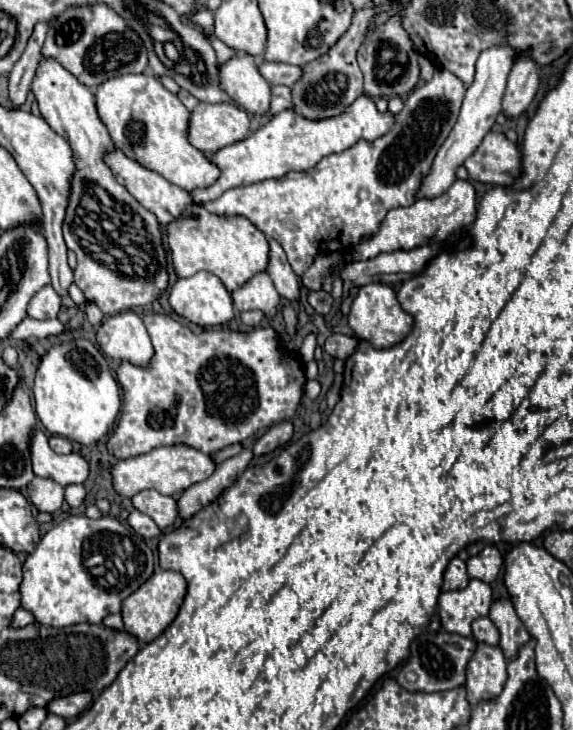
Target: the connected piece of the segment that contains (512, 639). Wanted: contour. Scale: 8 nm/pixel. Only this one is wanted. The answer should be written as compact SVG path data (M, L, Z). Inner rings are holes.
M510 597L498 599L490 609L490 619L500 631L500 647L506 659L512 659L518 653L518 647L530 639L528 629L524 627L522 619L516 615L512 599Z

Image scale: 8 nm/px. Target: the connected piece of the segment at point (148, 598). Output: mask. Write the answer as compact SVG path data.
M156 569L154 575L138 591L134 591L122 601L124 631L134 635L142 645L154 641L174 621L184 595L186 595L186 579L180 573Z

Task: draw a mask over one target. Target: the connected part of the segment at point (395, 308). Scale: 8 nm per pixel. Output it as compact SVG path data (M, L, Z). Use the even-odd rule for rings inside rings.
M368 283L368 285L360 287L356 297L352 299L348 325L354 329L354 333L360 339L370 341L376 349L386 349L386 347L400 343L410 333L412 323L414 323L412 317L402 311L392 287L388 287L384 283Z

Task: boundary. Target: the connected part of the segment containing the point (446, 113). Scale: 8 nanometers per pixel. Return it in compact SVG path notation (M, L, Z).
M436 69L434 77L428 83L408 95L408 99L404 101L404 109L394 119L394 127L380 139L360 139L360 143L354 143L350 149L324 157L316 167L308 171L292 171L280 179L268 179L264 183L228 189L220 199L204 203L204 207L218 215L242 215L250 219L266 237L274 237L284 247L288 263L292 265L294 273L302 277L302 273L314 263L314 257L326 243L328 249L350 247L352 243L356 243L356 239L376 233L376 227L380 227L384 215L390 209L412 205L416 201L416 193L420 191L440 145L446 141L458 119L464 93L466 87L454 73L450 73L448 69Z

